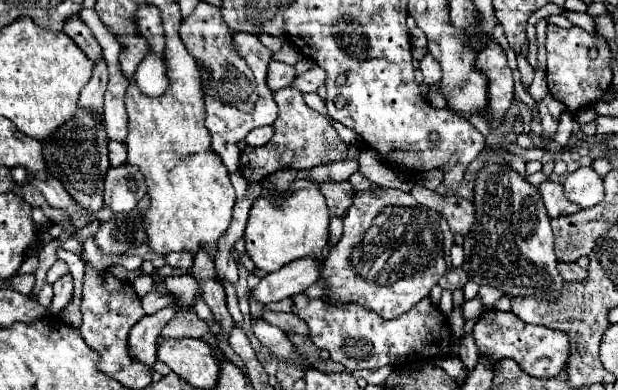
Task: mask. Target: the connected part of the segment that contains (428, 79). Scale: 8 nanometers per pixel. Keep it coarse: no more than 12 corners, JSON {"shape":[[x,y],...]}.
{"shape":[[428,54],[420,62],[424,84],[434,86],[442,80],[438,62]]}

